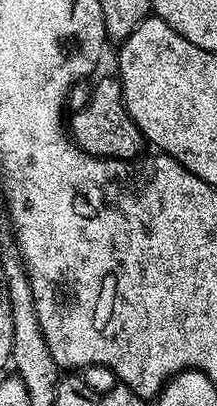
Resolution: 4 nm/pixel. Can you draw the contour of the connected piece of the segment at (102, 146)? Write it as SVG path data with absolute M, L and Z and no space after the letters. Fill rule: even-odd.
M99 78L95 79L97 82L92 86L90 100L82 109L71 115L70 137L78 149L85 150L96 158L139 159L146 149L144 133L138 128L138 124L134 124L127 108L124 107L117 79Z

